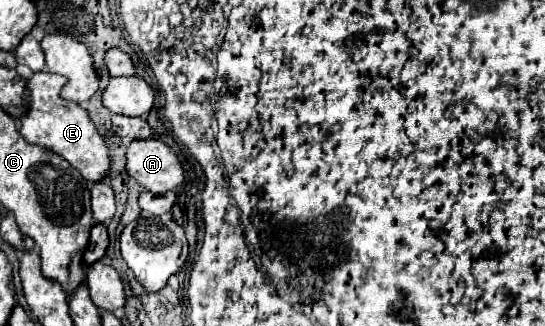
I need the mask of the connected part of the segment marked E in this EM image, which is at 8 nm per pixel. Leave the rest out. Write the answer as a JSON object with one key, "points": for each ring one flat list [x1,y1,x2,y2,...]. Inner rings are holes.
{"points":[[36,71,28,79,28,91,30,91,30,107,26,115,18,119,20,135,34,145,46,147,58,155,62,155,74,169,80,171,80,175,88,181,100,181,108,173,110,155,104,145,104,139,100,137,96,125,90,121,86,109,82,109,78,103,62,101,60,89,64,85,64,77,48,73,48,71]]}

